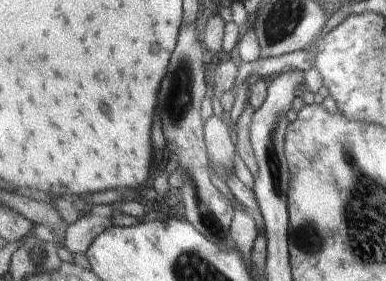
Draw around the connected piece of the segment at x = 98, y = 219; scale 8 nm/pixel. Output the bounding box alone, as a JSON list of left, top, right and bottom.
[65,205,119,254]

